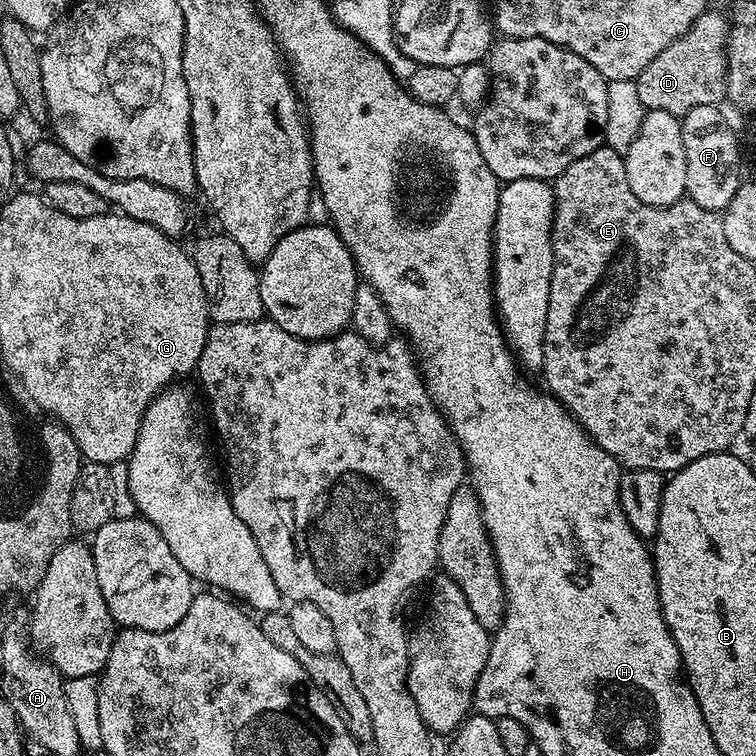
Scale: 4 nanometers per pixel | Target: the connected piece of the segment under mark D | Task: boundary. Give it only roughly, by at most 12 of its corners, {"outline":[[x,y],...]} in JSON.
{"outline":[[703,12],[636,79],[650,112],[719,105],[730,20]]}

